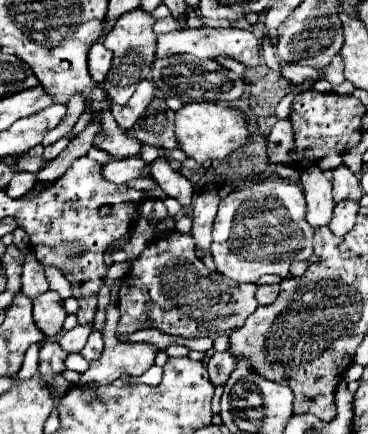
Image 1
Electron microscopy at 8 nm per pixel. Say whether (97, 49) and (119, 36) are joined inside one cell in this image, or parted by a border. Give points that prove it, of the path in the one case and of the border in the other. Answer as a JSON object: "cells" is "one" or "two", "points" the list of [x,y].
{"cells":"two","points":[[100,84],[104,82],[104,79],[106,78],[108,71],[111,69],[113,59],[112,51],[110,51],[103,44],[102,41]]}

